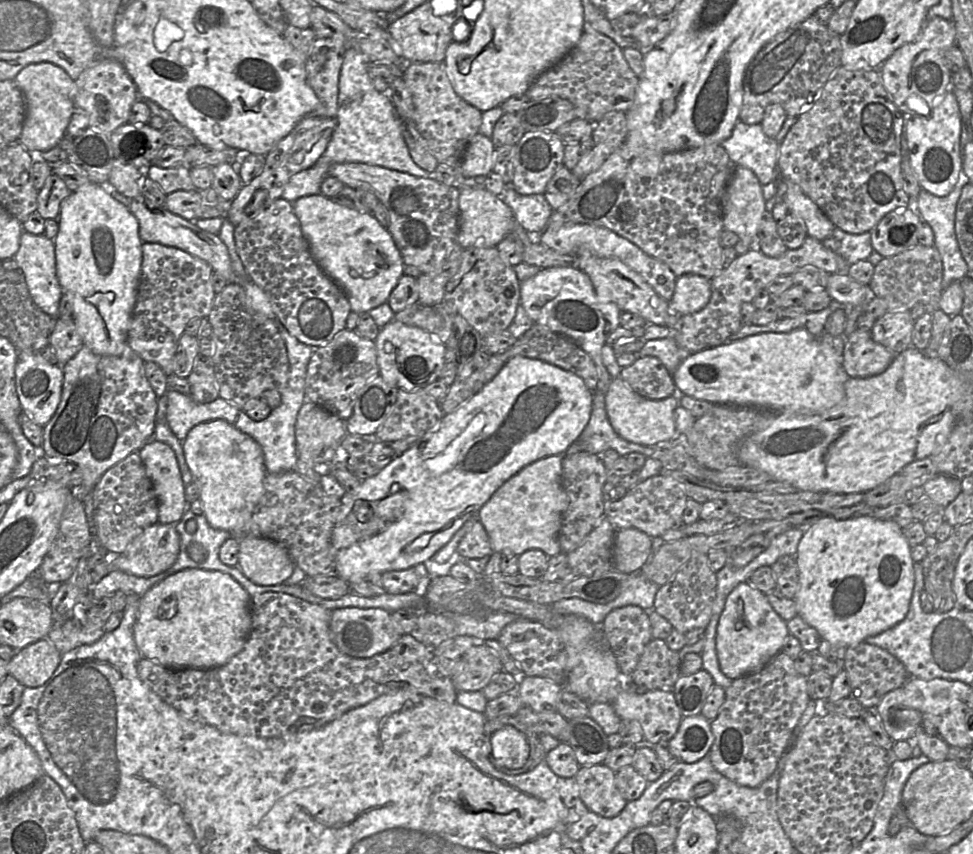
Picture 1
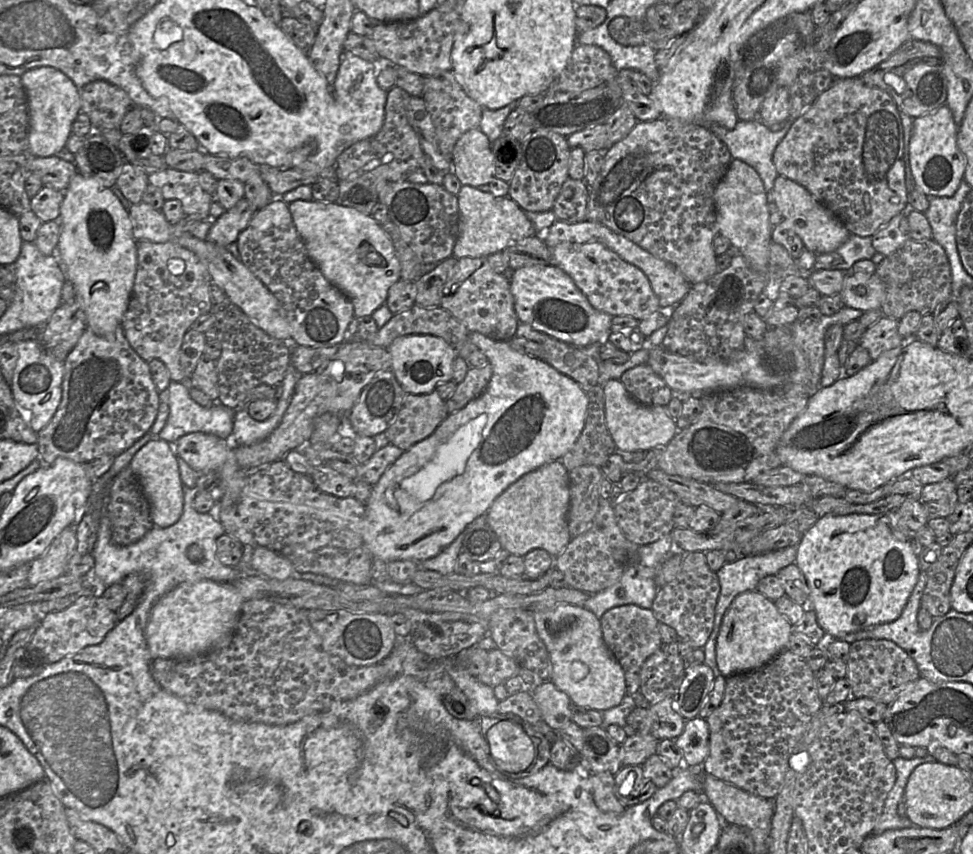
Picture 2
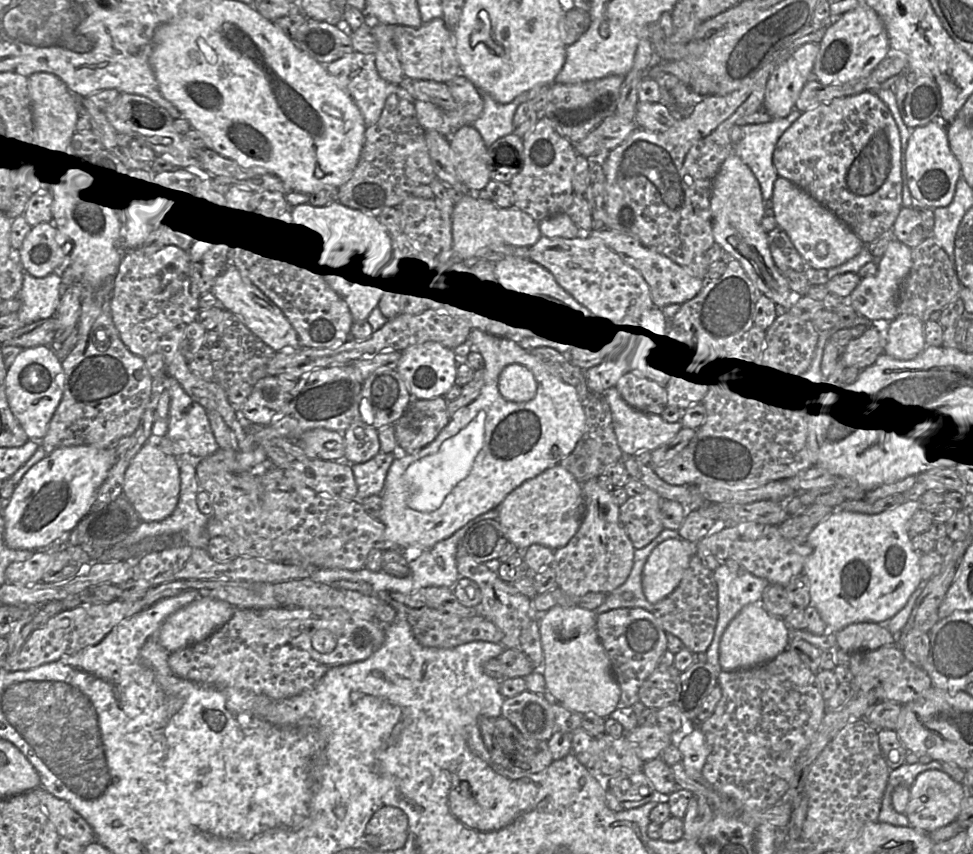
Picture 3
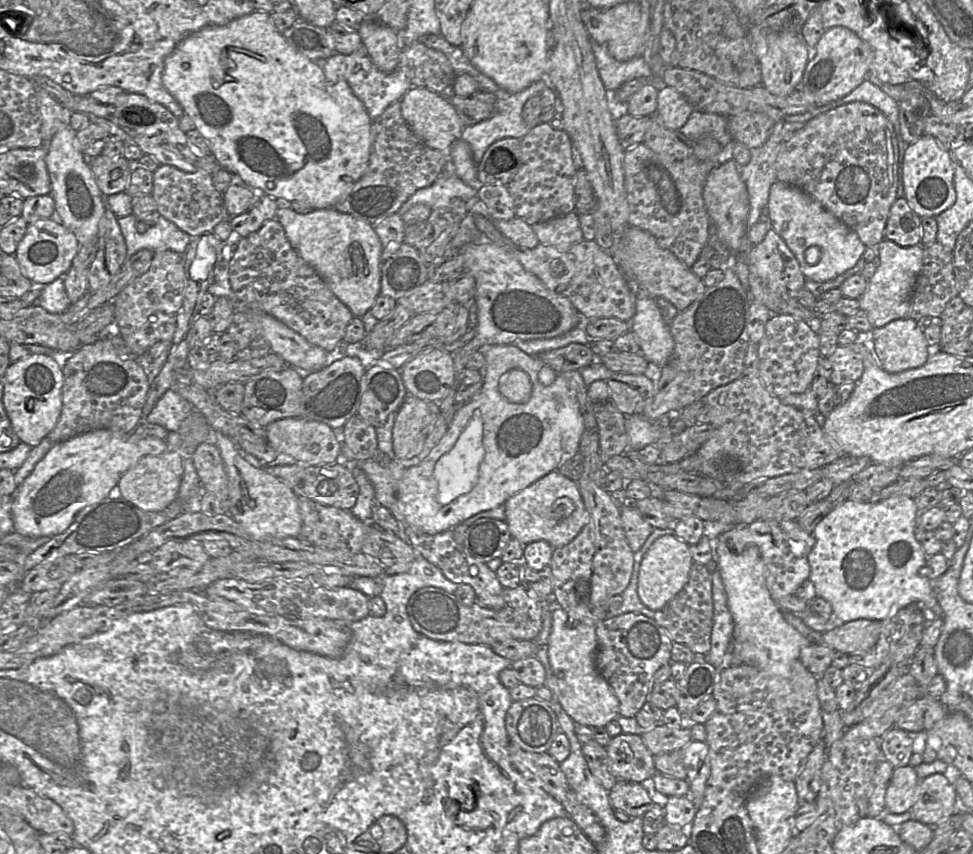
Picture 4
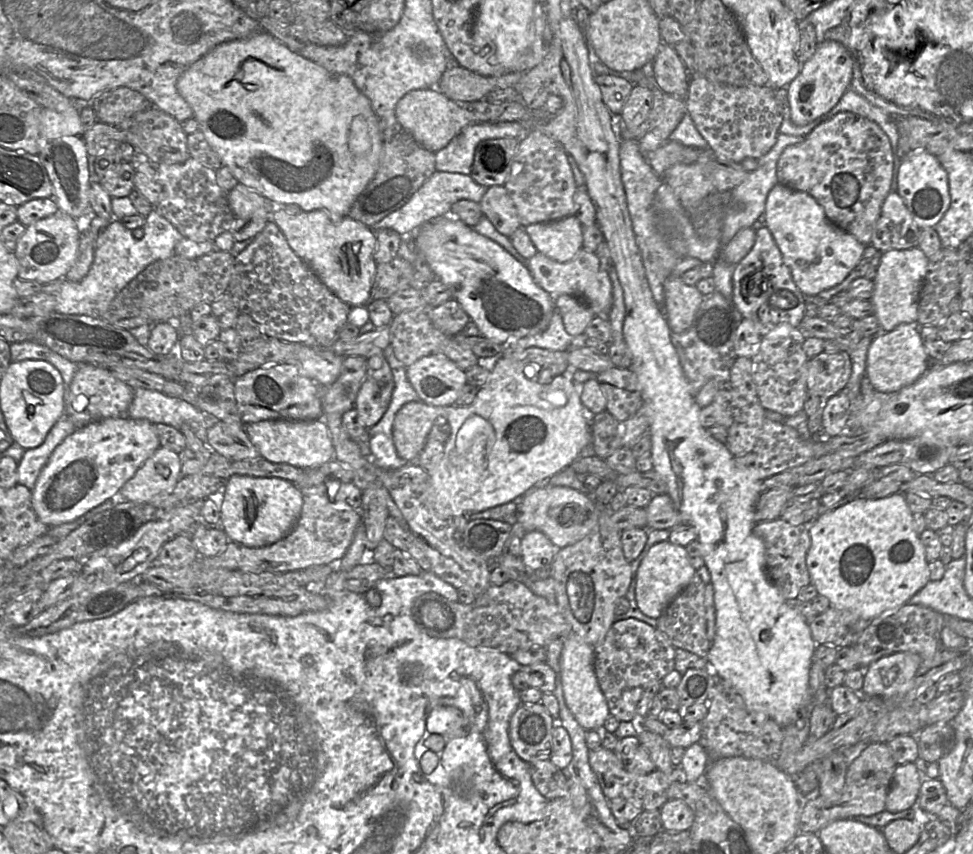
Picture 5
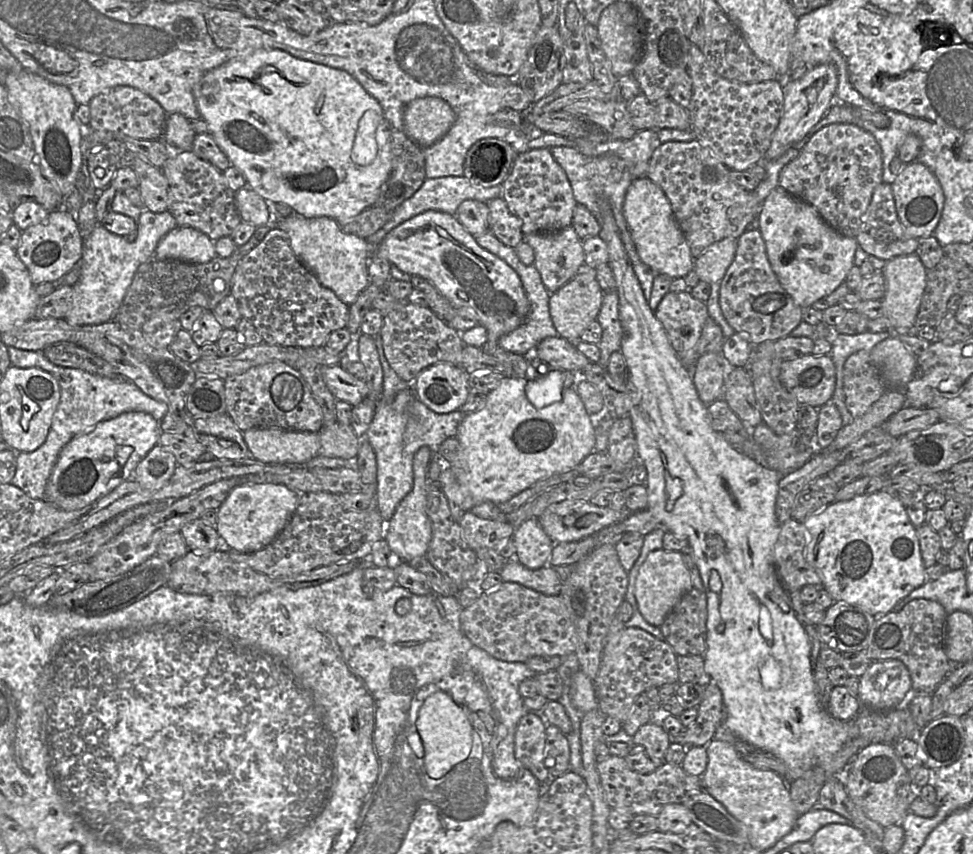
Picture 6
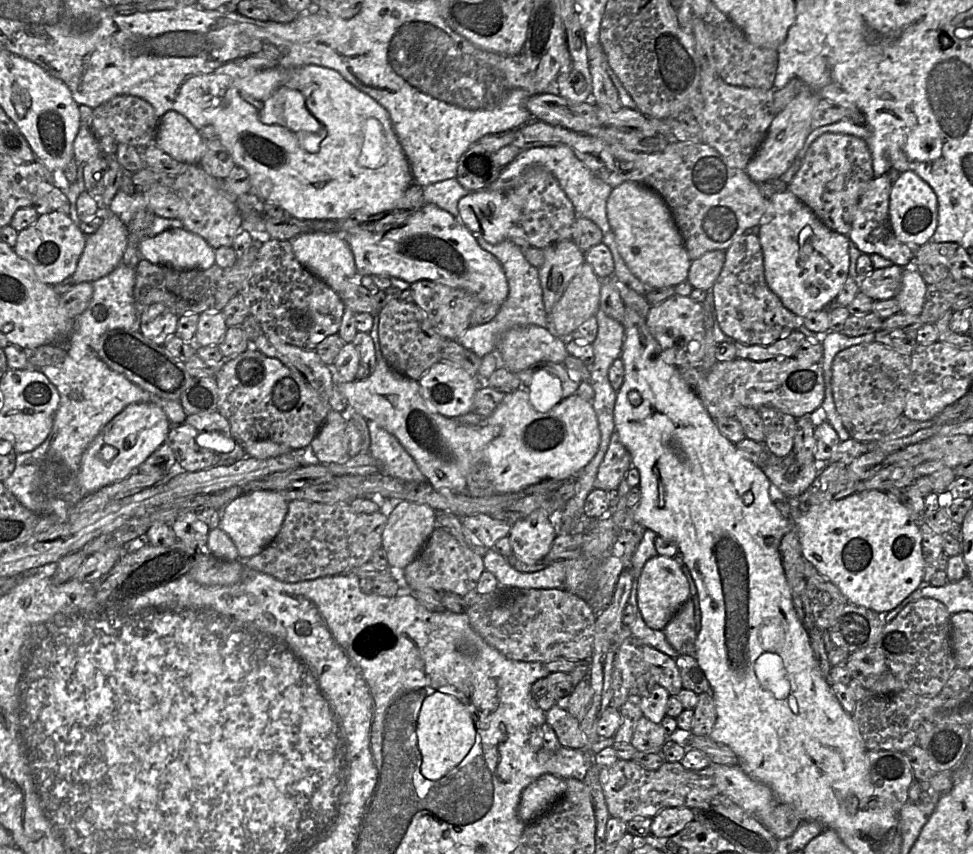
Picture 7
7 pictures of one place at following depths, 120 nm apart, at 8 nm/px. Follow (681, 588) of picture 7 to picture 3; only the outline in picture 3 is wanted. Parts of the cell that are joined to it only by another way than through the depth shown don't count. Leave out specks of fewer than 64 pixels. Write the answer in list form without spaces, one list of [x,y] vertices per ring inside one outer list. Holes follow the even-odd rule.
[[[680,537],[664,540],[652,550],[642,572],[643,593],[651,604],[676,589],[695,554],[696,543]]]

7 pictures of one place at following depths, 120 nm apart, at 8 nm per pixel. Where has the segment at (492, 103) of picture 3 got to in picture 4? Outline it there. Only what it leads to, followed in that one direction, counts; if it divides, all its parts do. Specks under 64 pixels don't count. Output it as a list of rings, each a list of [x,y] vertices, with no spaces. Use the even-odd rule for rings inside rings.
[[[541,78],[534,81],[528,87],[518,93],[511,93],[498,87],[498,91],[494,94],[496,96],[494,114],[490,118],[477,124],[463,127],[459,137],[461,140],[470,145],[473,154],[473,160],[476,165],[478,165],[478,163],[481,161],[488,147],[494,142],[504,138],[521,139],[531,130],[530,126],[522,118],[523,106],[530,97],[539,95],[548,84],[549,83],[546,78]]]

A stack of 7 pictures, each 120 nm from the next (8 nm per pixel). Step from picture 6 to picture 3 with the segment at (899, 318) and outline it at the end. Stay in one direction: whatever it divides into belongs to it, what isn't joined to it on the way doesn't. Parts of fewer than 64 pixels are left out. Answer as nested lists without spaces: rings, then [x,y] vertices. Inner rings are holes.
[[[891,240],[877,266],[873,276],[861,278],[861,281],[848,298],[843,298],[855,311],[871,321],[892,321],[898,316],[898,293],[900,285],[912,266],[911,248],[900,241]]]

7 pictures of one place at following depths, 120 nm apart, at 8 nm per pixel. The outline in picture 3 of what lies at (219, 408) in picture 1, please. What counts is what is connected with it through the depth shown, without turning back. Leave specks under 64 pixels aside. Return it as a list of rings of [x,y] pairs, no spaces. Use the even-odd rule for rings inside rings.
[[[165,376],[165,389],[170,394],[166,437],[178,443],[184,454],[202,460],[219,446],[213,435],[206,409],[195,402],[179,382]]]

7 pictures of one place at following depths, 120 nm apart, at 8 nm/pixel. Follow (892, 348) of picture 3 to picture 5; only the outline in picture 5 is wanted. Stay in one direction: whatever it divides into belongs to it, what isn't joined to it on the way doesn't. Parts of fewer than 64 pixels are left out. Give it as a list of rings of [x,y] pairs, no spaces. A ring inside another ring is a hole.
[[[903,323],[892,331],[874,335],[866,360],[866,377],[875,391],[890,393],[913,384],[930,367],[917,324]]]

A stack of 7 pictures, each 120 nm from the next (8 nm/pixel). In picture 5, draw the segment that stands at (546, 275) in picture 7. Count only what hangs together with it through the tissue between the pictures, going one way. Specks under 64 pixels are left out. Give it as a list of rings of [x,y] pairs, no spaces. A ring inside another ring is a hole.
[[[575,215],[528,225],[525,232],[537,252],[556,262],[571,260],[583,245],[582,225]]]

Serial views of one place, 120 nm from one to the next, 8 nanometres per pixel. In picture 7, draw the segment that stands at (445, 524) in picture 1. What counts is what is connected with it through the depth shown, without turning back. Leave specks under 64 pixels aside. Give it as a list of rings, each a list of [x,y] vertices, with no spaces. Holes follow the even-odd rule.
[[[520,387],[505,394],[494,412],[479,425],[500,426],[500,434],[484,449],[488,479],[496,493],[516,493],[546,479],[564,481],[577,475],[595,456],[600,430],[592,402],[573,394],[547,412],[528,404],[528,392]]]

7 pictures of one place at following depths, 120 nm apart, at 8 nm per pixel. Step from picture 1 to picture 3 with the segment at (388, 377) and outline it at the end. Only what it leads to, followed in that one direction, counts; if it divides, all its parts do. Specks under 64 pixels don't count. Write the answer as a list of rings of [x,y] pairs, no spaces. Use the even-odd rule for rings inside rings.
[[[424,342],[401,351],[396,370],[403,378],[412,399],[429,400],[444,397],[456,381],[457,356],[452,349],[440,343]]]

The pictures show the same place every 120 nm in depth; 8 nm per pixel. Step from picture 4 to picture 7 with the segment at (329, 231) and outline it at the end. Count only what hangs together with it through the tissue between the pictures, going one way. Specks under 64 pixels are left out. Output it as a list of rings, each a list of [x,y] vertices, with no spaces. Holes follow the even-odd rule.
[[[309,232],[300,234],[289,241],[299,263],[324,281],[336,293],[343,290],[345,283],[358,278],[353,253],[342,234]]]

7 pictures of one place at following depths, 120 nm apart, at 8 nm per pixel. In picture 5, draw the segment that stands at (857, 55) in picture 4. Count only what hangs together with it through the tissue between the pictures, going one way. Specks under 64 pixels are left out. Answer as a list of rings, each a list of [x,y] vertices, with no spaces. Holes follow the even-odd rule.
[[[835,40],[818,43],[814,55],[802,65],[798,76],[786,88],[787,116],[798,125],[806,125],[828,113],[849,90],[853,75],[853,59],[847,48]]]

